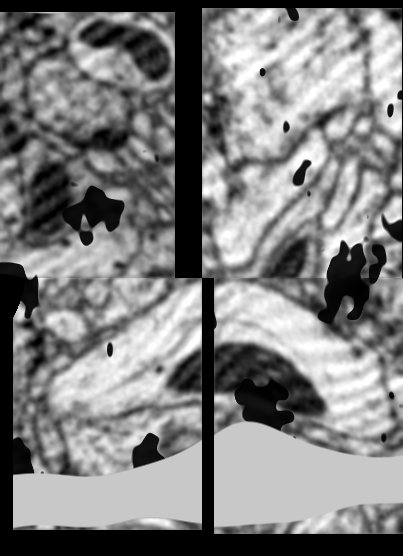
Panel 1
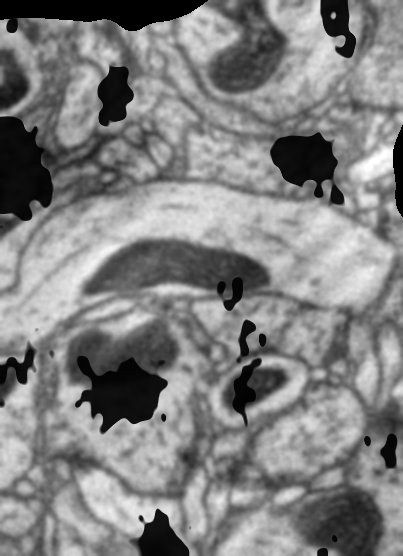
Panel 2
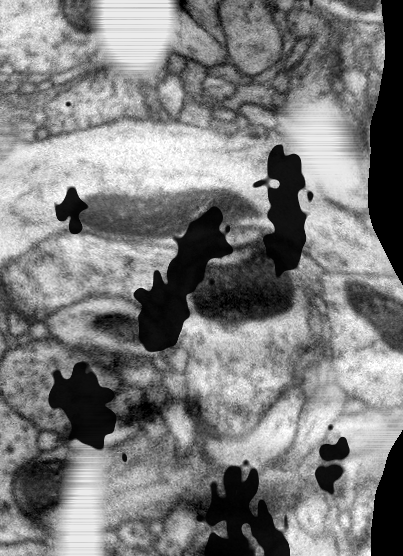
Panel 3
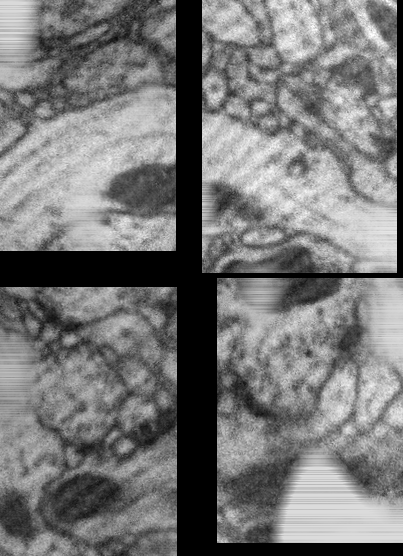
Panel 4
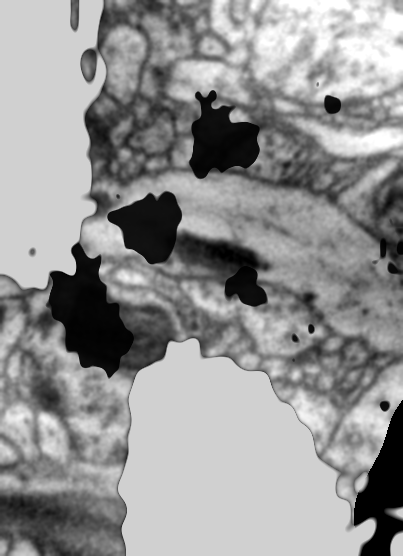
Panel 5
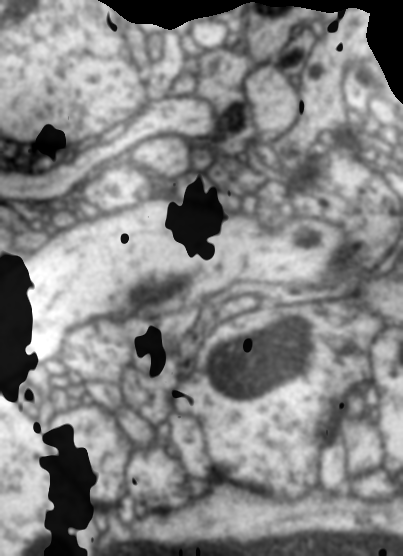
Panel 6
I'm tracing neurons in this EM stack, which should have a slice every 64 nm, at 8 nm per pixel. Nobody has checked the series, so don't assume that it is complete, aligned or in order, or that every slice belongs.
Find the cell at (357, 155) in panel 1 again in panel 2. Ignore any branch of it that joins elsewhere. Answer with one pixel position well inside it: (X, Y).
(69, 553)

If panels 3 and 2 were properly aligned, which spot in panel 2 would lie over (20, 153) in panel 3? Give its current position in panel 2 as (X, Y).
(321, 206)

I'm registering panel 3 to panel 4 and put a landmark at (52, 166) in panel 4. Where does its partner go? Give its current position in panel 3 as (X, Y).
(27, 183)

